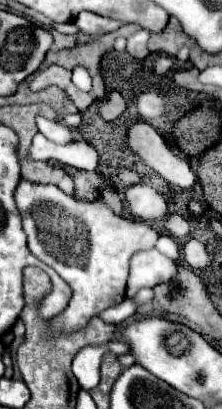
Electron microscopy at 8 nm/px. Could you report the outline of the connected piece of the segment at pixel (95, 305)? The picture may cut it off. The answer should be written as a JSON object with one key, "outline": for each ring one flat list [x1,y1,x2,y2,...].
{"outline":[[20,181,16,189,16,205,22,215,30,251,50,265,72,289,66,309,48,321,44,333,46,339,56,333,84,329,92,317,122,303,130,257,138,251,152,249,158,241,158,233,150,225,118,217,100,201,78,201,62,193,56,185]]}

